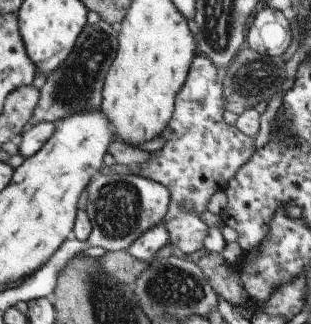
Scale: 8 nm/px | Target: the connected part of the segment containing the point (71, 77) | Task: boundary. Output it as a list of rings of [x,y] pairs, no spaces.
[[[103,19],[96,24],[89,24],[77,40],[73,53],[53,70],[40,89],[40,101],[27,129],[41,122],[53,122],[76,116],[83,110],[99,110],[104,98],[105,78],[114,64],[119,49],[119,28]]]

